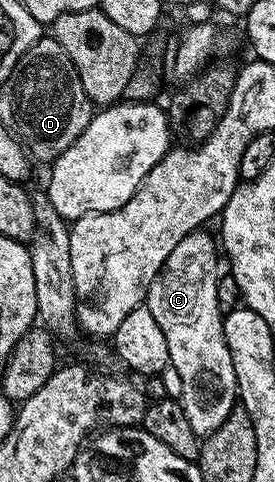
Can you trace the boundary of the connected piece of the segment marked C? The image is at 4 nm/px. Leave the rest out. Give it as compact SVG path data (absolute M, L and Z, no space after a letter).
M192 230L175 244L144 300L167 340L169 364L175 366L183 382L179 399L183 412L187 412L191 428L202 436L215 432L239 402L235 364L223 332L223 311L219 308L219 246L207 231Z

